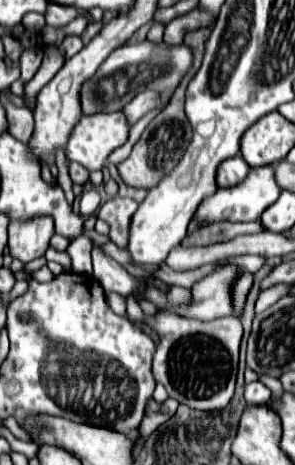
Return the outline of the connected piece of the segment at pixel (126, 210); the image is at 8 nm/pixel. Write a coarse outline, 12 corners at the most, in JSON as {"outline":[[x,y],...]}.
{"outline":[[112,198],[98,210],[110,240],[126,246],[130,218],[138,204]]}

